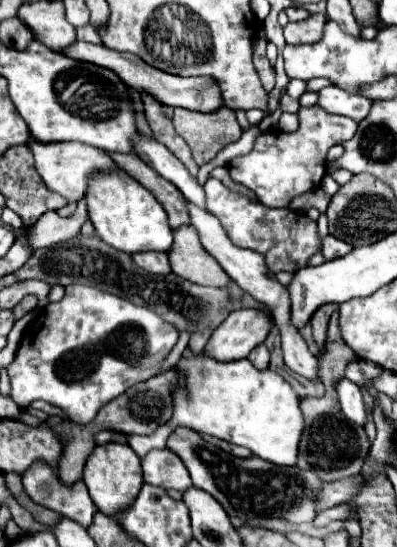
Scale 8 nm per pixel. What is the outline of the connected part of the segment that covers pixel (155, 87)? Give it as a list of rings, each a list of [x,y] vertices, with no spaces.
[[[74,42],[72,46],[68,46],[66,50],[62,50],[64,56],[68,58],[76,58],[80,62],[92,62],[100,68],[112,70],[114,74],[118,74],[118,78],[138,90],[138,92],[146,92],[152,94],[152,98],[156,98],[160,104],[164,106],[174,106],[174,108],[186,108],[186,110],[194,110],[194,112],[216,112],[218,106],[222,108],[222,96],[218,90],[218,84],[214,82],[214,78],[206,78],[206,76],[196,76],[196,78],[182,78],[182,76],[172,76],[166,74],[146,62],[142,62],[142,58],[128,54],[128,52],[114,52],[110,48],[106,48],[104,44],[90,44],[90,42]]]

